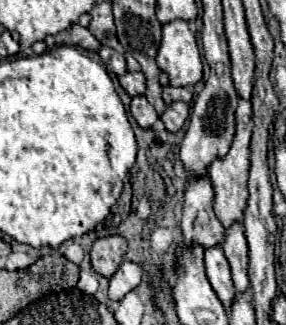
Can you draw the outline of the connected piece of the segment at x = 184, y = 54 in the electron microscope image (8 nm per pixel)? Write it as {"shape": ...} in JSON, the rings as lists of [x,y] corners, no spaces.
{"shape":[[[184,20],[162,26],[162,42],[156,56],[160,70],[170,76],[172,86],[194,86],[202,78],[202,58],[196,34]]]}

